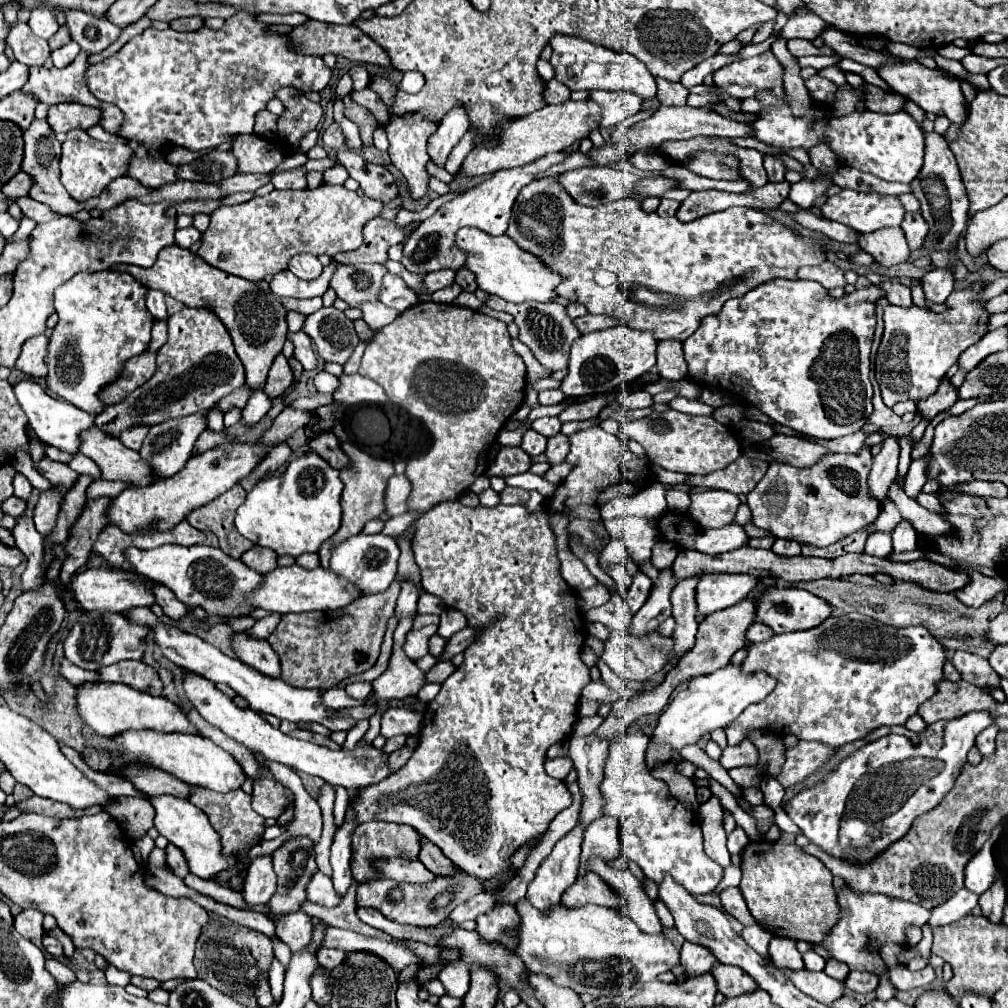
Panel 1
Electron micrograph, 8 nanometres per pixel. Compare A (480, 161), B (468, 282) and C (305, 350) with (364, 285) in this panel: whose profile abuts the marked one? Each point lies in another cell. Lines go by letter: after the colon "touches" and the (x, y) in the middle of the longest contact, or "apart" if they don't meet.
A: apart
B: apart
C: apart

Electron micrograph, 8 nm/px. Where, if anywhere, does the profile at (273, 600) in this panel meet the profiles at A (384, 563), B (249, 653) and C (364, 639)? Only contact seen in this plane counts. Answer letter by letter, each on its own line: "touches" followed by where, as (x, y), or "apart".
A: touches (347, 579)
B: apart
C: touches (321, 610)

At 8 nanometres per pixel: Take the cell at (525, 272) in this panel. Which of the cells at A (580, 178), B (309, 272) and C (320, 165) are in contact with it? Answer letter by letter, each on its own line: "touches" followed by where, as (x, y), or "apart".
A: apart
B: apart
C: apart

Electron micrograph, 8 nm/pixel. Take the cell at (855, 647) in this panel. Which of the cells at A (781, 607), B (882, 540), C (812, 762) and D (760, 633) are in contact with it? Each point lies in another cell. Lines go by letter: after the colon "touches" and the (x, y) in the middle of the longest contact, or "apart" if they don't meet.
A: touches (804, 630)
B: apart
C: touches (820, 742)
D: touches (762, 641)

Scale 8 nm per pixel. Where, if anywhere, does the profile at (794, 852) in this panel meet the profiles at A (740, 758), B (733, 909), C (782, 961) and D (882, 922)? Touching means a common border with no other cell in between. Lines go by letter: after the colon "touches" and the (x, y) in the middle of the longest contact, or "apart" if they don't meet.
A: apart
B: touches (746, 905)
C: touches (786, 936)
D: touches (839, 918)

